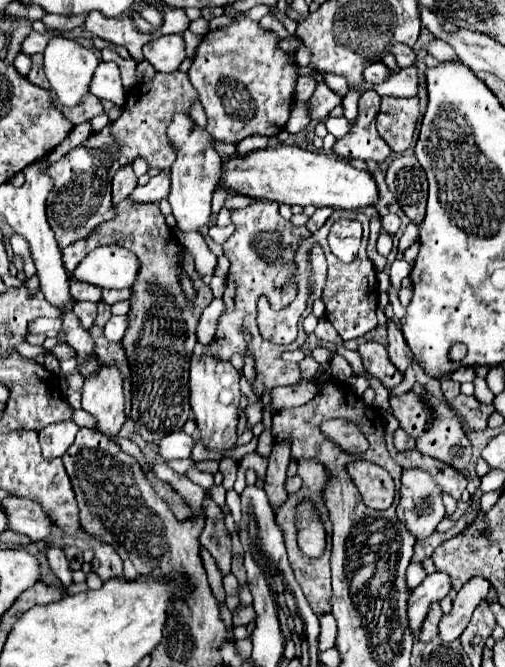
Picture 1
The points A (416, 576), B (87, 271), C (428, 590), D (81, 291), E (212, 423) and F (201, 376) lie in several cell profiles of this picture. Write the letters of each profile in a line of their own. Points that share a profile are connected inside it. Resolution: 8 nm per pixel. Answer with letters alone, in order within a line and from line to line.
A
B
C
D
E F

